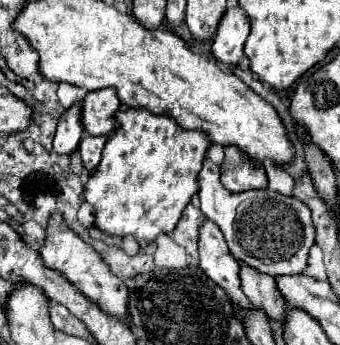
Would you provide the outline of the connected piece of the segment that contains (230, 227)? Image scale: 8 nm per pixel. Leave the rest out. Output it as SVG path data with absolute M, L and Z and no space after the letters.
M209 158L203 162L199 184L201 212L207 220L221 228L235 260L269 276L301 274L307 268L307 254L315 244L315 226L305 202L297 200L295 196L283 196L269 188L231 194L219 180L219 166Z

